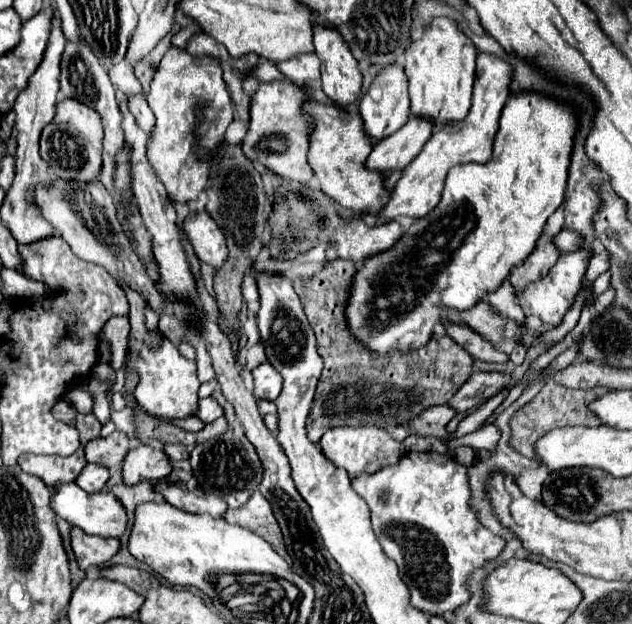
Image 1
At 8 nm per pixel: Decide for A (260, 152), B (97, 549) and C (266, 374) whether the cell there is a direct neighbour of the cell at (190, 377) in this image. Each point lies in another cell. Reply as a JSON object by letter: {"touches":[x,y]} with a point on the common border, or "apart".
{"A":"apart","B":"apart","C":"apart"}

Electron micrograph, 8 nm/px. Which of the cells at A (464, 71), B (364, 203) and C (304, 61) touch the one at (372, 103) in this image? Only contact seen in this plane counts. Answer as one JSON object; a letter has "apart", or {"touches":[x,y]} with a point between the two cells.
{"A":{"touches":[407,89]},"B":{"touches":[362,129]},"C":"apart"}

